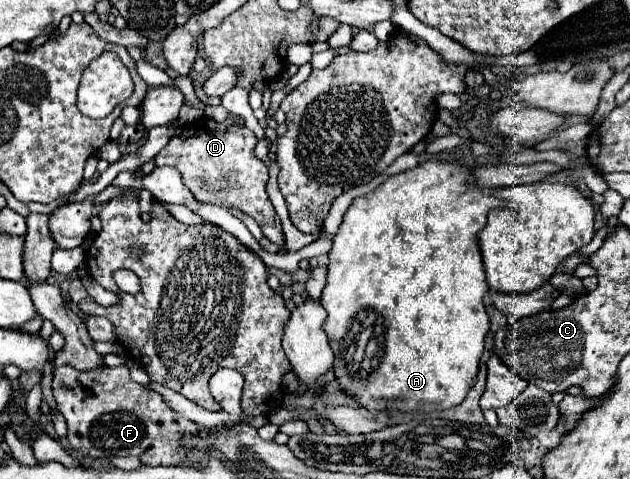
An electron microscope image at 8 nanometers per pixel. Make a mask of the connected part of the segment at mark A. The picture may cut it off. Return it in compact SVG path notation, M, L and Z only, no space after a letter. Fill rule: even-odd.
M427 160L411 170L405 170L401 174L389 176L381 186L377 186L373 192L359 196L353 200L349 210L343 216L343 224L339 232L335 234L333 248L329 252L329 270L327 270L327 286L323 288L323 308L327 310L325 320L325 332L329 336L329 344L335 352L333 372L341 384L341 388L355 396L355 400L365 406L371 412L385 410L385 408L399 408L399 410L445 410L451 406L457 406L463 402L467 390L471 388L471 382L477 374L479 360L483 354L483 340L489 332L489 316L483 306L483 296L487 294L489 286L485 282L485 268L483 268L483 256L477 242L477 234L485 226L485 216L493 208L505 208L511 204L493 196L493 188L483 188L475 184L473 166L451 162L451 160Z

